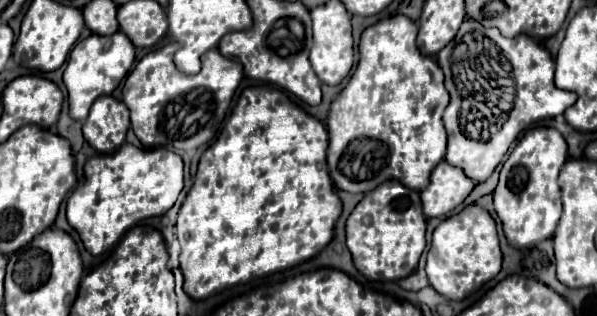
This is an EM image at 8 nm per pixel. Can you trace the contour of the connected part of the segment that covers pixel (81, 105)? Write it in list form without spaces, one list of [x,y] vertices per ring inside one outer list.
[[[115,32],[113,36],[99,36],[91,34],[89,38],[81,40],[69,54],[69,62],[63,74],[63,82],[67,86],[69,96],[69,114],[75,120],[85,120],[89,114],[91,104],[97,96],[111,94],[119,82],[127,76],[135,60],[135,48],[131,40],[123,32]]]

